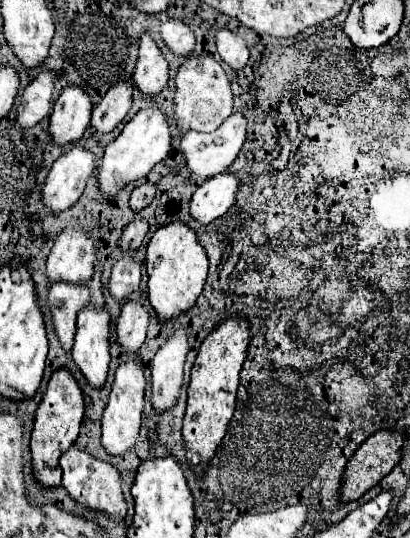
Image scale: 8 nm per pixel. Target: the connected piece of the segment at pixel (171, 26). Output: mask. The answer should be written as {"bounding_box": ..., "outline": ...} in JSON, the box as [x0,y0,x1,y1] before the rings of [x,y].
{"bounding_box":[161,18,195,56],"outline":[[[165,18],[165,22],[161,24],[161,38],[165,46],[177,56],[189,56],[195,48],[193,32],[177,18]]]}

